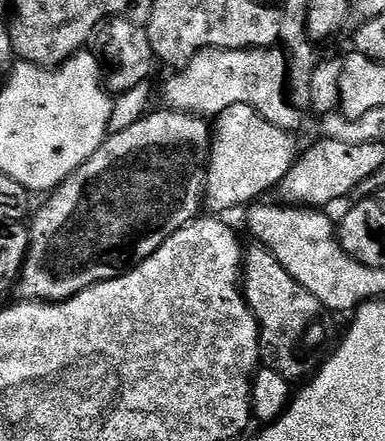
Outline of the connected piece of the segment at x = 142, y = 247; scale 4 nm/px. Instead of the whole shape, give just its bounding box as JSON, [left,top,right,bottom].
[16,110,211,303]

